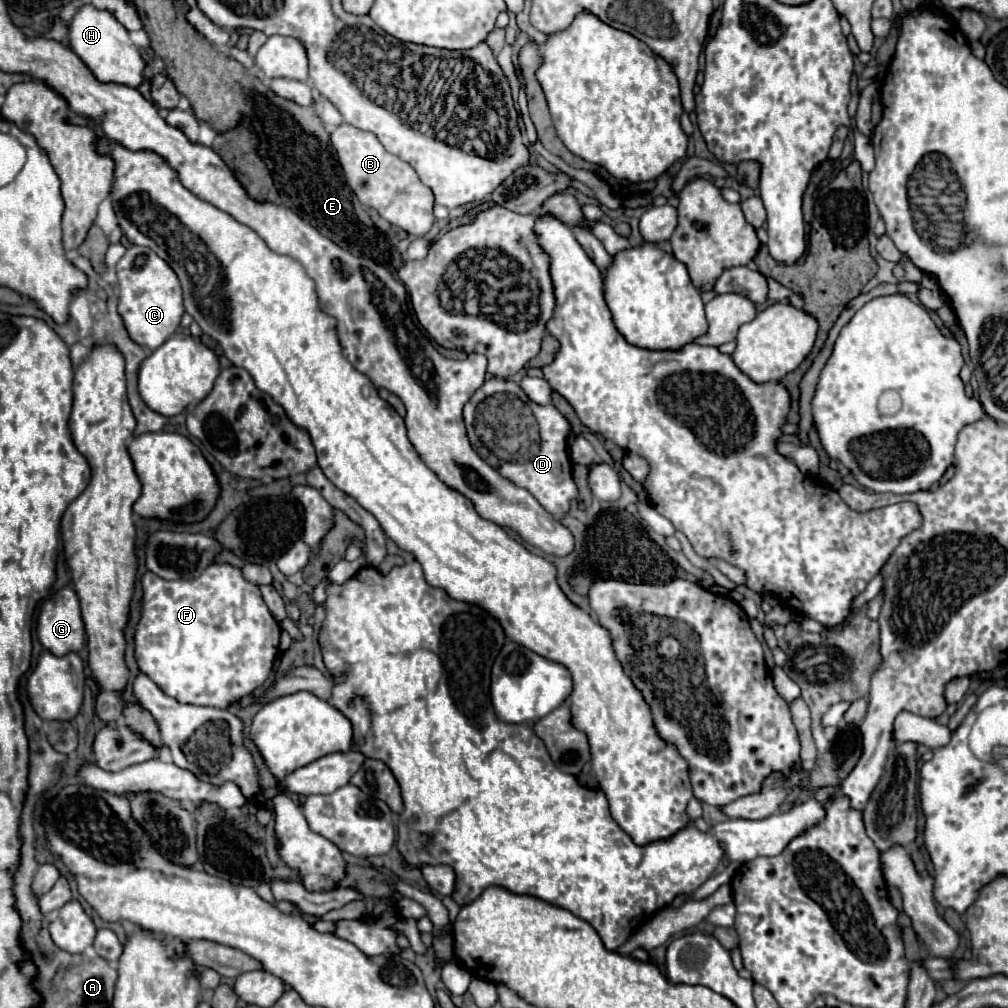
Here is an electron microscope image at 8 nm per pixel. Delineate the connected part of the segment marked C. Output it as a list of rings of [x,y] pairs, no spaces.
[[[127,247],[125,255],[117,263],[119,279],[119,315],[127,327],[127,333],[135,343],[149,347],[161,347],[181,325],[181,315],[185,313],[181,283],[175,271],[149,247]]]

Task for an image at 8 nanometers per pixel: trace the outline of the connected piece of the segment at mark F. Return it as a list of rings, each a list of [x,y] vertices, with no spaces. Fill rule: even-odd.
[[[213,563],[201,577],[191,581],[163,581],[147,571],[141,585],[143,615],[135,633],[135,657],[139,669],[155,681],[165,695],[171,695],[181,703],[229,709],[231,703],[251,695],[267,681],[279,651],[281,627],[269,613],[259,587],[249,583],[241,569],[227,563]]]

